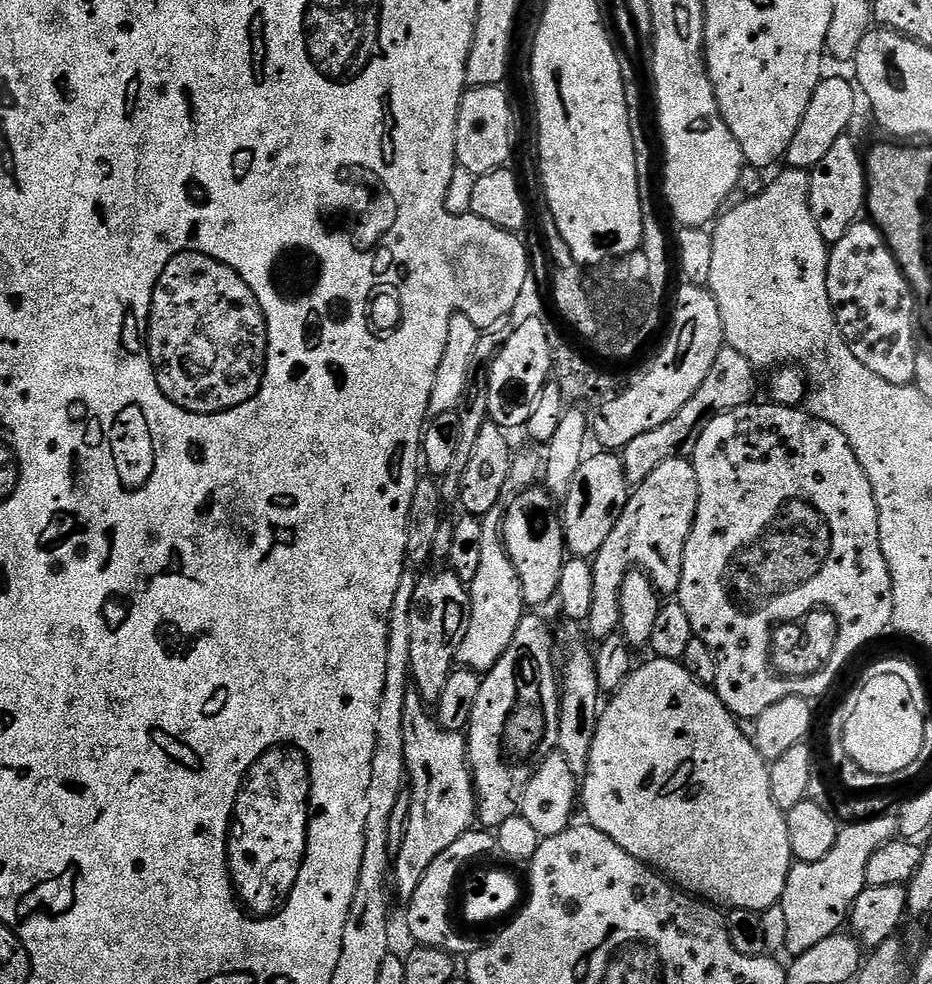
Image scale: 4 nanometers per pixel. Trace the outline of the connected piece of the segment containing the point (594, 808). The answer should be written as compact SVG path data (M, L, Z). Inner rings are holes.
M679 602L661 603L658 619L654 622L654 634L651 635L648 648L656 656L664 660L648 660L645 664L637 663L632 673L622 682L617 692L607 697L600 713L598 730L594 734L594 746L590 746L590 762L588 772L582 778L582 812L586 815L587 823L593 824L606 838L618 842L626 854L638 858L649 868L667 878L675 887L713 905L725 904L725 909L741 908L751 912L762 913L770 906L780 903L786 890L786 878L790 874L794 857L790 850L790 834L785 813L774 802L770 794L769 765L760 757L760 751L750 738L739 730L737 719L731 710L723 704L715 691L709 685L698 682L683 666L686 646L694 639L690 618L686 618L686 610L682 610Z

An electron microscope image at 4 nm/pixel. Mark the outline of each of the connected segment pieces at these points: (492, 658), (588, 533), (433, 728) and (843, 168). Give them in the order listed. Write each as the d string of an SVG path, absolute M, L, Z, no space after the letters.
M499 507L490 510L481 519L482 547L478 565L478 574L474 574L474 582L470 586L472 609L470 610L470 626L466 630L466 638L462 638L462 646L456 655L456 664L474 671L487 674L506 654L510 642L514 642L514 634L518 630L518 622L526 615L524 591L518 578L518 570L508 557L504 541L504 512Z
M608 450L597 453L597 456L589 455L582 466L578 466L578 474L574 474L568 496L562 502L564 543L572 556L594 558L598 550L602 550L602 542L610 538L610 530L614 530L622 510L628 504L630 486L619 455Z
M410 690L406 694L406 714L402 714L402 734L404 735L404 749L406 750L406 766L408 767L407 783L410 785L410 814L408 815L408 825L404 831L402 838L402 846L394 853L394 892L401 896L401 901L408 901L414 894L414 890L418 890L418 882L422 882L422 874L426 874L426 870L430 870L434 858L438 858L438 854L442 854L442 850L447 850L452 843L458 842L458 838L462 838L462 834L473 831L474 825L477 823L476 815L476 787L472 781L472 770L468 767L468 742L464 732L451 732L440 727L431 715L424 713L426 708L425 701L421 700L420 693Z
M845 134L834 142L832 147L818 166L810 170L808 182L808 205L814 214L814 226L818 226L818 234L830 246L838 242L838 238L846 235L846 230L854 226L856 221L865 215L868 203L868 169L866 156L856 145L852 134Z

